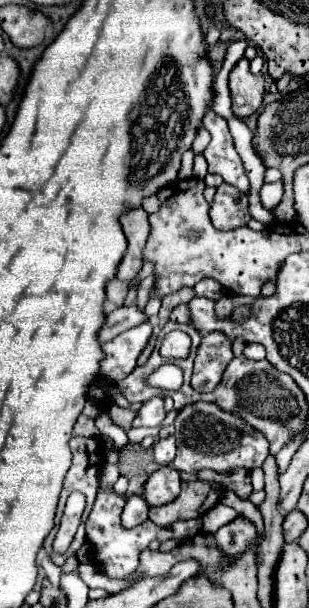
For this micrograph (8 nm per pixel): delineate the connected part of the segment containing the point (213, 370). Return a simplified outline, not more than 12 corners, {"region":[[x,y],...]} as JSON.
{"region":[[222,333],[202,335],[192,387],[214,391],[232,361]]}

